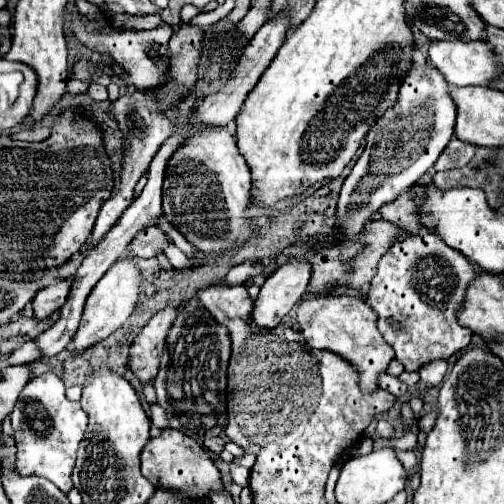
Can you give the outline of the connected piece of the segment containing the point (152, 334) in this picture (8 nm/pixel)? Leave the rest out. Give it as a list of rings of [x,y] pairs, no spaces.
[[[167,305],[163,311],[153,315],[151,321],[143,327],[143,331],[135,337],[131,345],[129,367],[141,383],[151,383],[157,377],[167,329],[171,329],[171,321],[175,321],[175,313],[177,307]]]

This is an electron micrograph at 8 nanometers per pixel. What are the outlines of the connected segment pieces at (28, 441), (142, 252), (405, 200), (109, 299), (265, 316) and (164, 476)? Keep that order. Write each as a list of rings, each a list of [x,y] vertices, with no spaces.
[[[53,373],[31,379],[15,403],[11,423],[17,445],[17,473],[45,477],[67,493],[73,487],[71,471],[75,465],[77,447],[87,427],[87,413],[77,401],[69,401],[65,397],[63,381]]]
[[[151,225],[151,227],[139,231],[139,233],[133,237],[133,241],[127,245],[127,251],[129,251],[131,255],[135,255],[135,257],[145,257],[145,259],[149,259],[149,257],[155,257],[159,251],[163,251],[167,243],[169,243],[167,235],[165,235],[159,227]]]
[[[403,193],[389,205],[383,205],[379,209],[379,213],[381,213],[383,221],[389,221],[389,223],[401,227],[403,235],[417,235],[417,233],[421,233],[421,223],[417,219],[417,207],[419,207],[419,203],[411,197],[407,197],[407,193]]]
[[[117,261],[111,265],[111,269],[99,279],[99,283],[93,287],[85,301],[85,309],[81,315],[79,329],[75,331],[75,337],[69,343],[71,353],[83,353],[85,349],[97,345],[99,341],[107,339],[115,329],[119,329],[129,315],[133,313],[139,297],[139,283],[141,283],[141,273],[131,261]]]
[[[291,261],[277,267],[269,279],[263,283],[255,307],[251,311],[251,321],[259,329],[275,329],[283,317],[305,297],[305,289],[311,277],[307,263]]]
[[[163,429],[159,437],[151,439],[143,453],[141,453],[141,473],[145,479],[149,479],[155,487],[169,489],[179,493],[181,497],[189,499],[191,503],[209,501],[209,495],[223,489],[221,473],[211,461],[209,453],[201,449],[197,441],[191,441],[191,437],[183,437],[183,433],[175,429]]]

